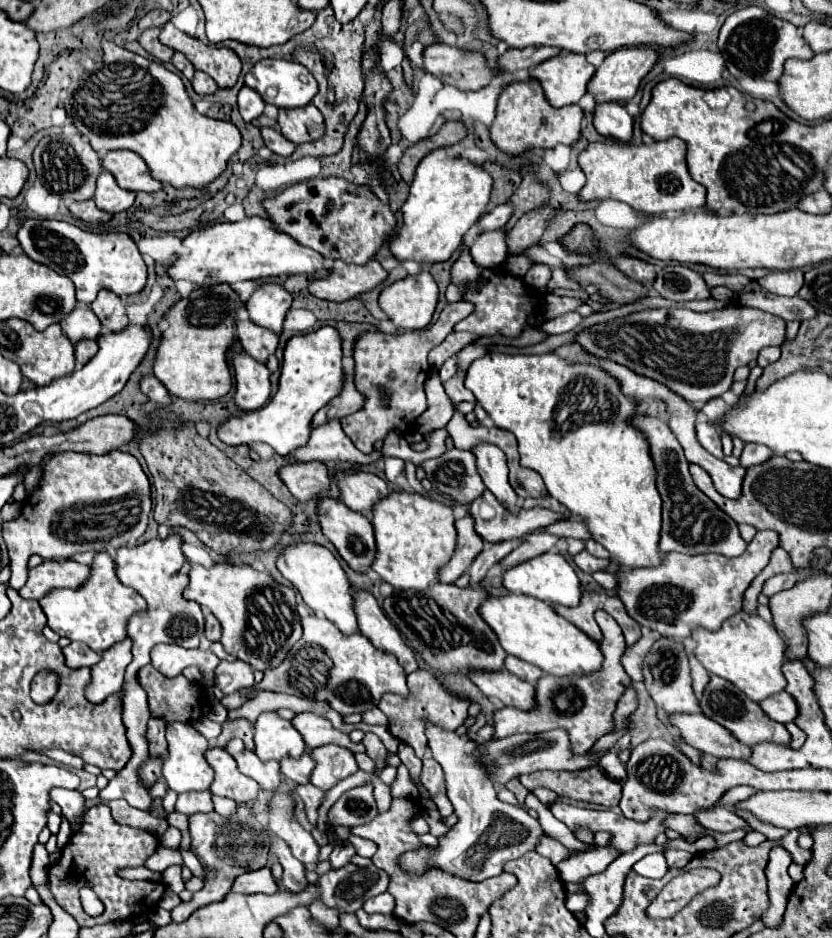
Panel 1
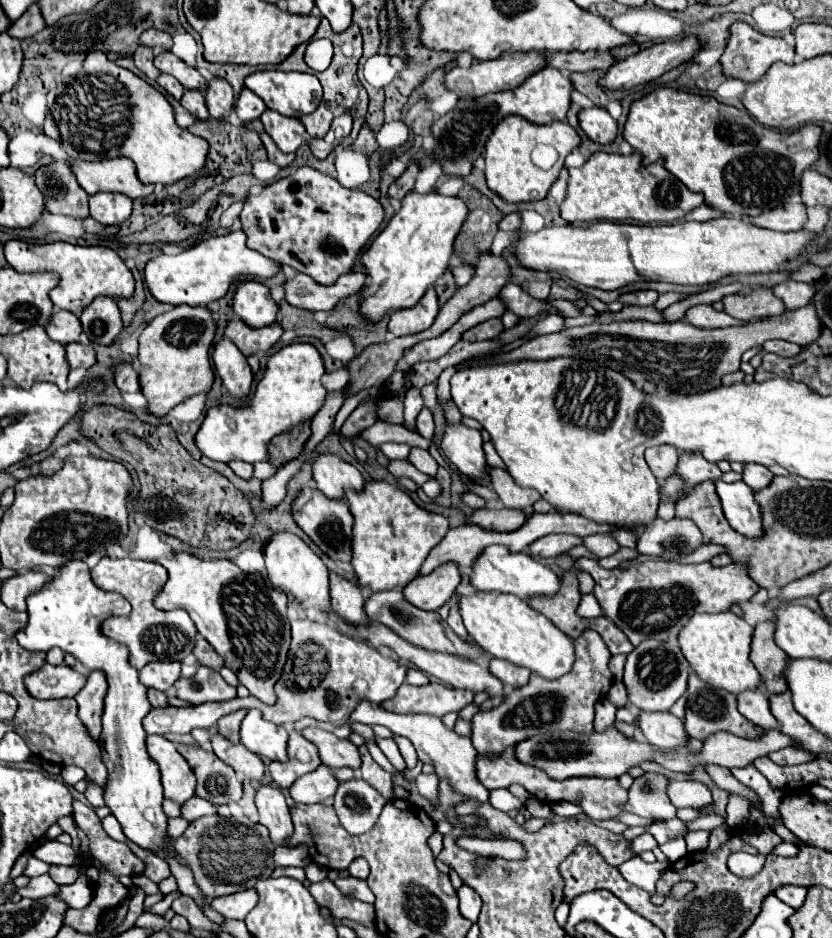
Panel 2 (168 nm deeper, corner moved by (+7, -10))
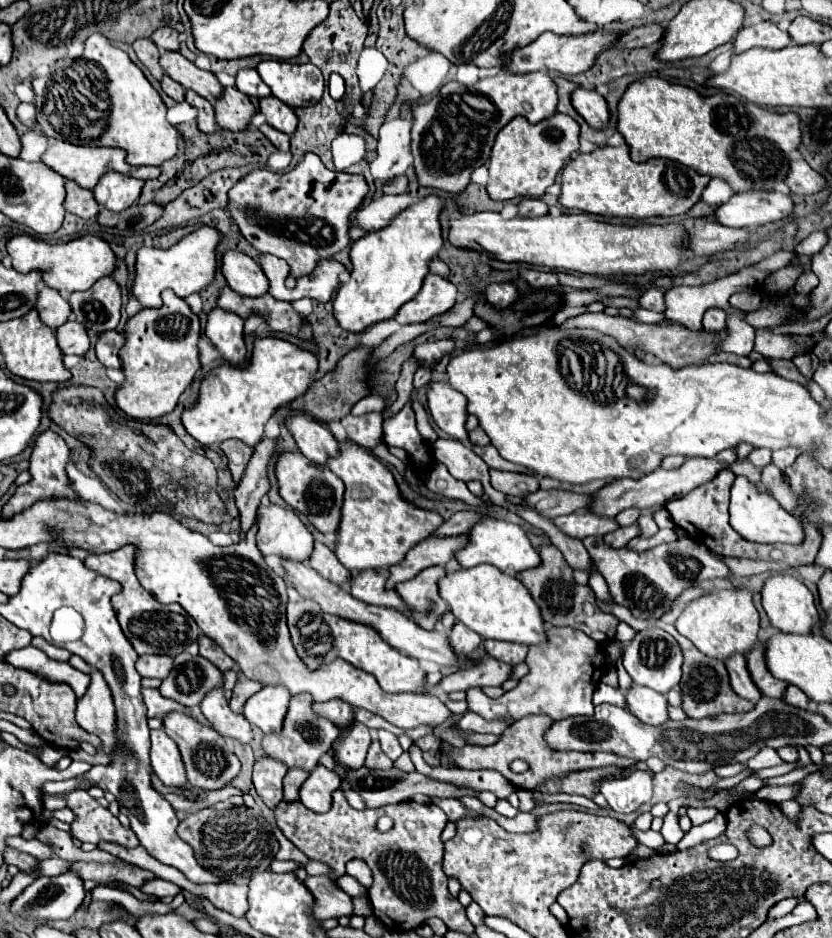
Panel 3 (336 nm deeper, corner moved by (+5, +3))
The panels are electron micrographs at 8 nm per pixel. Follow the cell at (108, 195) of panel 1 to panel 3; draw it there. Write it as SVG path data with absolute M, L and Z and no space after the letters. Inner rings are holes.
M104 173L94 187L94 199L108 211L124 211L138 201L144 187L142 179L122 173Z

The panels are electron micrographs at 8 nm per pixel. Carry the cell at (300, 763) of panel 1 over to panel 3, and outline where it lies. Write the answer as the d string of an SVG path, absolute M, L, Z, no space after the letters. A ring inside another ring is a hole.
M300 693L290 699L288 713L282 723L282 731L278 735L264 735L264 739L262 739L262 747L264 747L266 755L284 761L288 767L300 767L300 769L312 771L316 767L318 759L332 749L332 743L338 737L338 727L332 721L328 721L326 717L316 715L312 711L312 703L314 703L314 699L308 693Z

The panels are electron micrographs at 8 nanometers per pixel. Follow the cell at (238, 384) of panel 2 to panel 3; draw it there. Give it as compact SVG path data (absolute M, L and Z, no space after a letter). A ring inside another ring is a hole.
M214 307L208 313L204 333L218 347L220 355L228 363L240 365L246 361L246 345L244 345L242 329L244 329L244 321L236 313Z

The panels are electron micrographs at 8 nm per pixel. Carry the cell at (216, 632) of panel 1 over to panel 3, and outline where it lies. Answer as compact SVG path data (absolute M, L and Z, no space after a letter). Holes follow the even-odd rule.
M202 635L202 637L198 639L198 643L200 643L200 655L206 657L208 661L212 661L222 673L226 673L226 671L230 671L230 669L234 667L234 661L232 661L232 659L220 649L220 645L216 645L210 637Z

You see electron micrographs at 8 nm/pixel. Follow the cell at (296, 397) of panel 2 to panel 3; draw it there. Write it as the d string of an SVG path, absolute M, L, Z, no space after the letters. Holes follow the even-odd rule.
M256 337L248 365L240 367L224 363L210 371L214 375L204 375L196 403L182 413L182 425L202 445L240 439L254 447L274 411L306 393L312 383L310 377L316 373L316 369L318 361L310 351L300 351L296 345L284 339Z

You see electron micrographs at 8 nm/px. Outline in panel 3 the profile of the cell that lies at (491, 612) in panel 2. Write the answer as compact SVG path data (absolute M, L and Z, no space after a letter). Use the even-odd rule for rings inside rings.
M480 565L446 573L438 581L438 589L440 597L450 605L454 617L476 631L482 639L500 639L524 645L546 641L544 619L528 589L516 577L498 571L498 567Z

